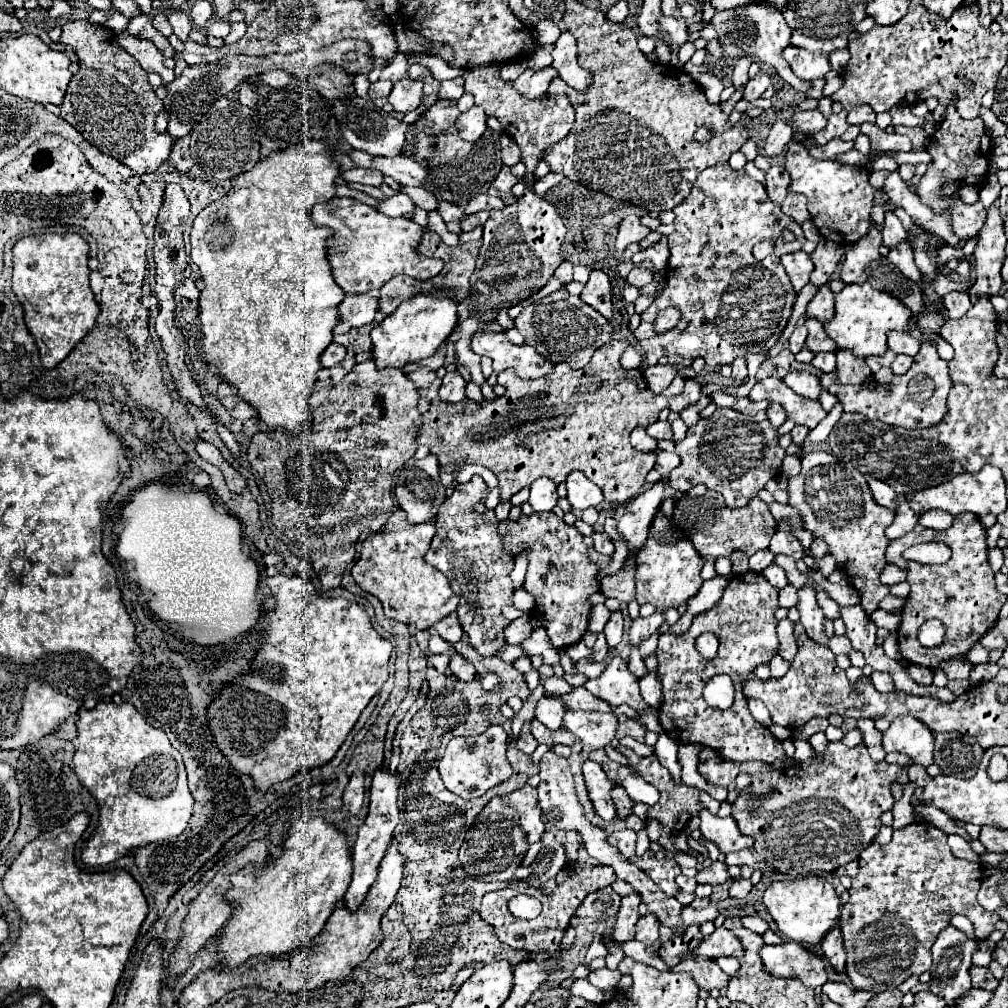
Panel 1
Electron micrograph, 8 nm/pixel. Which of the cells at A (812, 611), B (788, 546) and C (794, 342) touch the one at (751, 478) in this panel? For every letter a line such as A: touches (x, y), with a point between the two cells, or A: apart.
A: apart
B: apart
C: apart

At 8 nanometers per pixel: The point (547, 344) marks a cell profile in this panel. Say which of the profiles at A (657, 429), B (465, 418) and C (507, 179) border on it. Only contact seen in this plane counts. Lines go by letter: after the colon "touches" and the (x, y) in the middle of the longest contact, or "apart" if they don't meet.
A: apart
B: touches (587, 363)
C: apart

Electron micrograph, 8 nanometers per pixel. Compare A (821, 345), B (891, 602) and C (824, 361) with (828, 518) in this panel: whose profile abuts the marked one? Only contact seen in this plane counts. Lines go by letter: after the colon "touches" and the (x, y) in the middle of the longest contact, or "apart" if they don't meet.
A: apart
B: touches (881, 599)
C: apart

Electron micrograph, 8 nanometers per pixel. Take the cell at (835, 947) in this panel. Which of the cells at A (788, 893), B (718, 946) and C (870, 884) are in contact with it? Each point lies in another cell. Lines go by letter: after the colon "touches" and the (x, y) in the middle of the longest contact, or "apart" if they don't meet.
A: touches (826, 934)
B: apart
C: touches (843, 948)

